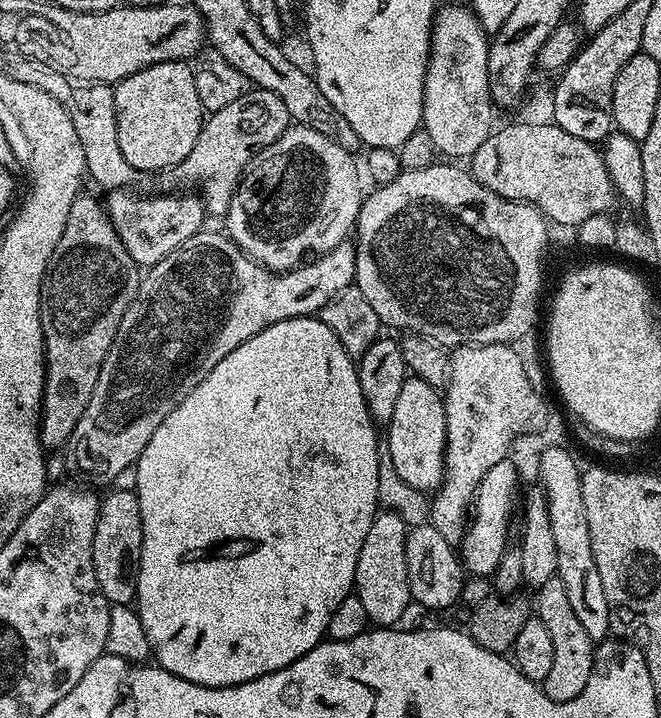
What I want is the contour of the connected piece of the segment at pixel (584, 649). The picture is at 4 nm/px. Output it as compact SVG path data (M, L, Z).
M551 576L534 592L534 614L546 625L547 632L554 646L554 662L550 666L550 674L542 682L545 696L554 702L570 702L586 690L586 682L590 682L594 641L586 629L578 622L578 617L570 607L570 598L566 595L566 586L562 586L562 578Z

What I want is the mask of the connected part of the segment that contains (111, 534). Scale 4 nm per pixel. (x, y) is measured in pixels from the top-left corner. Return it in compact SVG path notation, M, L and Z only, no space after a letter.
M120 488L117 492L106 495L100 501L98 522L94 526L94 578L98 578L100 592L108 599L109 605L128 606L135 601L140 555L142 554L142 510L135 491Z

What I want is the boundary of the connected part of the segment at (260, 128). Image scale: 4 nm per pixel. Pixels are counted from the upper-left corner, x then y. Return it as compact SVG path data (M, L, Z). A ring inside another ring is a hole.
M252 88L222 110L211 113L200 127L194 150L175 168L167 173L172 184L200 184L198 189L205 209L217 218L228 215L232 195L240 184L250 155L266 145L273 144L291 125L292 119L286 104L272 91Z

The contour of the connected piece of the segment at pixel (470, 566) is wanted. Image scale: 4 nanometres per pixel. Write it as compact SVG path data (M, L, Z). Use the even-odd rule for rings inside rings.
M511 458L497 462L486 473L486 478L482 478L470 513L470 527L465 531L462 541L462 563L471 575L491 577L496 567L499 566L504 552L510 547L510 541L508 541L508 519L512 516L512 507L515 504L517 507L518 492L516 496L516 487L521 487L521 484L520 475L516 472L515 464Z

